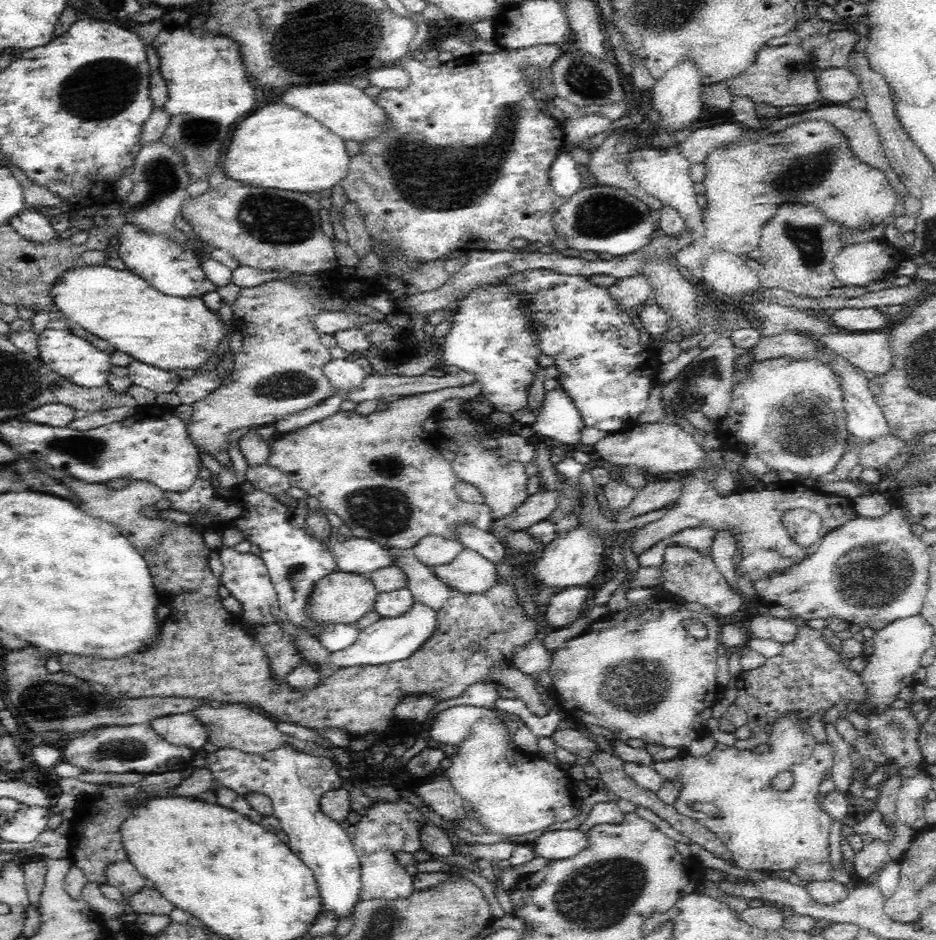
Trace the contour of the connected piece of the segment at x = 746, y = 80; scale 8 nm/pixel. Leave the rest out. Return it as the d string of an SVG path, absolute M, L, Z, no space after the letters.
M783 45L764 48L751 64L739 75L730 80L730 91L733 95L748 95L758 104L764 102L778 109L782 106L810 106L820 96L816 86L817 70L809 64L810 52L799 45Z

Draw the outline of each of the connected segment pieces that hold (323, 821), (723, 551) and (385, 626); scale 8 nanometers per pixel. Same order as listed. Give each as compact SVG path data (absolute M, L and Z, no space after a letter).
M286 741L263 753L235 748L207 752L200 748L193 751L190 765L210 770L213 788L223 786L243 797L252 792L267 796L273 806L272 815L280 820L281 830L289 836L287 845L314 871L321 898L319 914L331 916L338 923L354 914L362 892L359 858L344 825L324 816L319 807L320 797L325 792L340 790L348 782L338 774L331 756L318 757Z
M726 526L726 528L722 528L722 530L717 532L716 540L712 542L711 550L715 556L713 561L715 562L716 568L734 591L739 590L736 571L732 561L732 556L737 550L737 544L738 542L733 531L729 526Z
M414 603L400 616L381 618L359 632L356 642L350 648L340 650L340 652L331 652L330 664L334 664L338 668L347 668L350 665L386 664L404 660L406 657L412 656L431 635L431 632L437 629L435 628L436 611L430 605Z

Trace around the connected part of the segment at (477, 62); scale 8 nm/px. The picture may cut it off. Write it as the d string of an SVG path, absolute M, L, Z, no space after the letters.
M539 45L516 51L508 51L504 48L500 53L471 53L453 59L449 58L449 61L442 62L441 65L434 67L425 66L423 62L416 60L412 54L406 54L398 60L396 62L397 67L407 72L409 81L402 88L381 89L378 96L373 98L373 101L384 113L383 127L375 137L368 137L359 142L360 152L349 158L347 173L339 182L343 186L347 198L360 205L360 213L364 215L367 231L372 234L372 237L380 239L380 241L398 241L405 256L417 262L438 260L442 256L446 256L446 252L450 252L450 249L453 248L460 248L464 252L505 250L512 253L516 250L516 246L522 244L523 248L528 248L530 252L536 252L540 246L546 246L550 240L557 238L554 236L553 228L551 228L551 216L567 201L567 198L558 195L554 187L550 185L549 172L564 144L563 124L544 115L538 109L527 82L519 73L519 66L524 63L544 65L546 67L546 78L542 82L542 91L552 97L551 66L562 53L563 51L558 45Z

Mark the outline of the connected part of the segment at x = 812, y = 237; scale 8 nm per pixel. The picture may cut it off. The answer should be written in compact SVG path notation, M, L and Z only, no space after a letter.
M782 204L778 214L762 228L759 248L767 258L757 277L762 287L781 288L802 298L824 298L832 292L833 260L850 245L844 239L844 226L830 222L815 206Z

